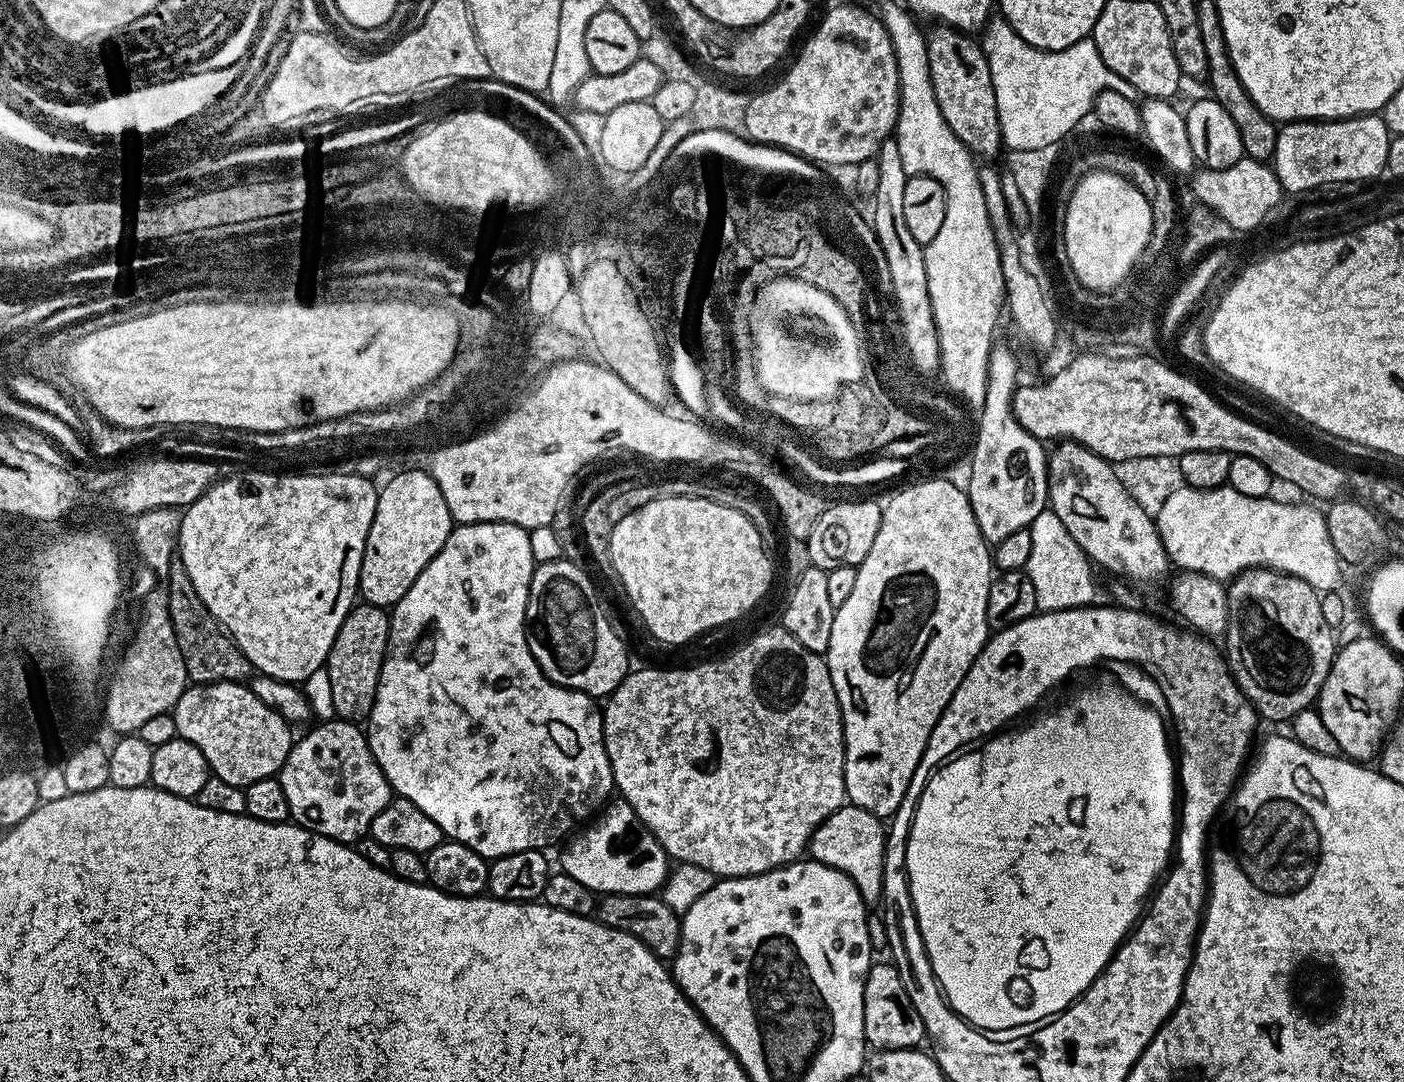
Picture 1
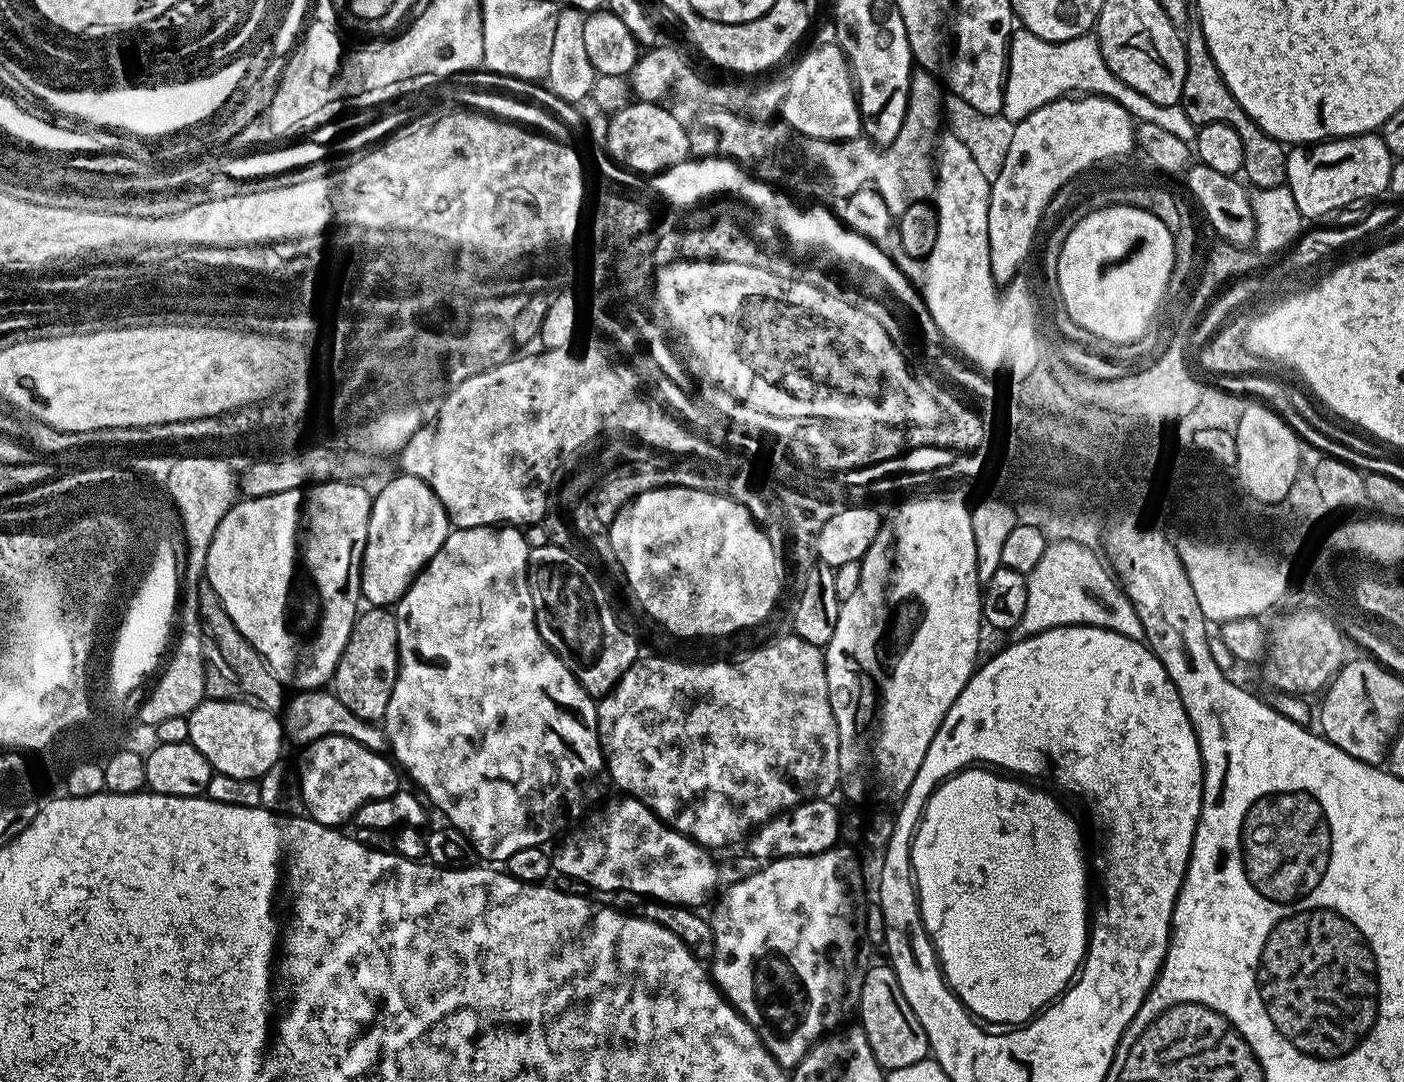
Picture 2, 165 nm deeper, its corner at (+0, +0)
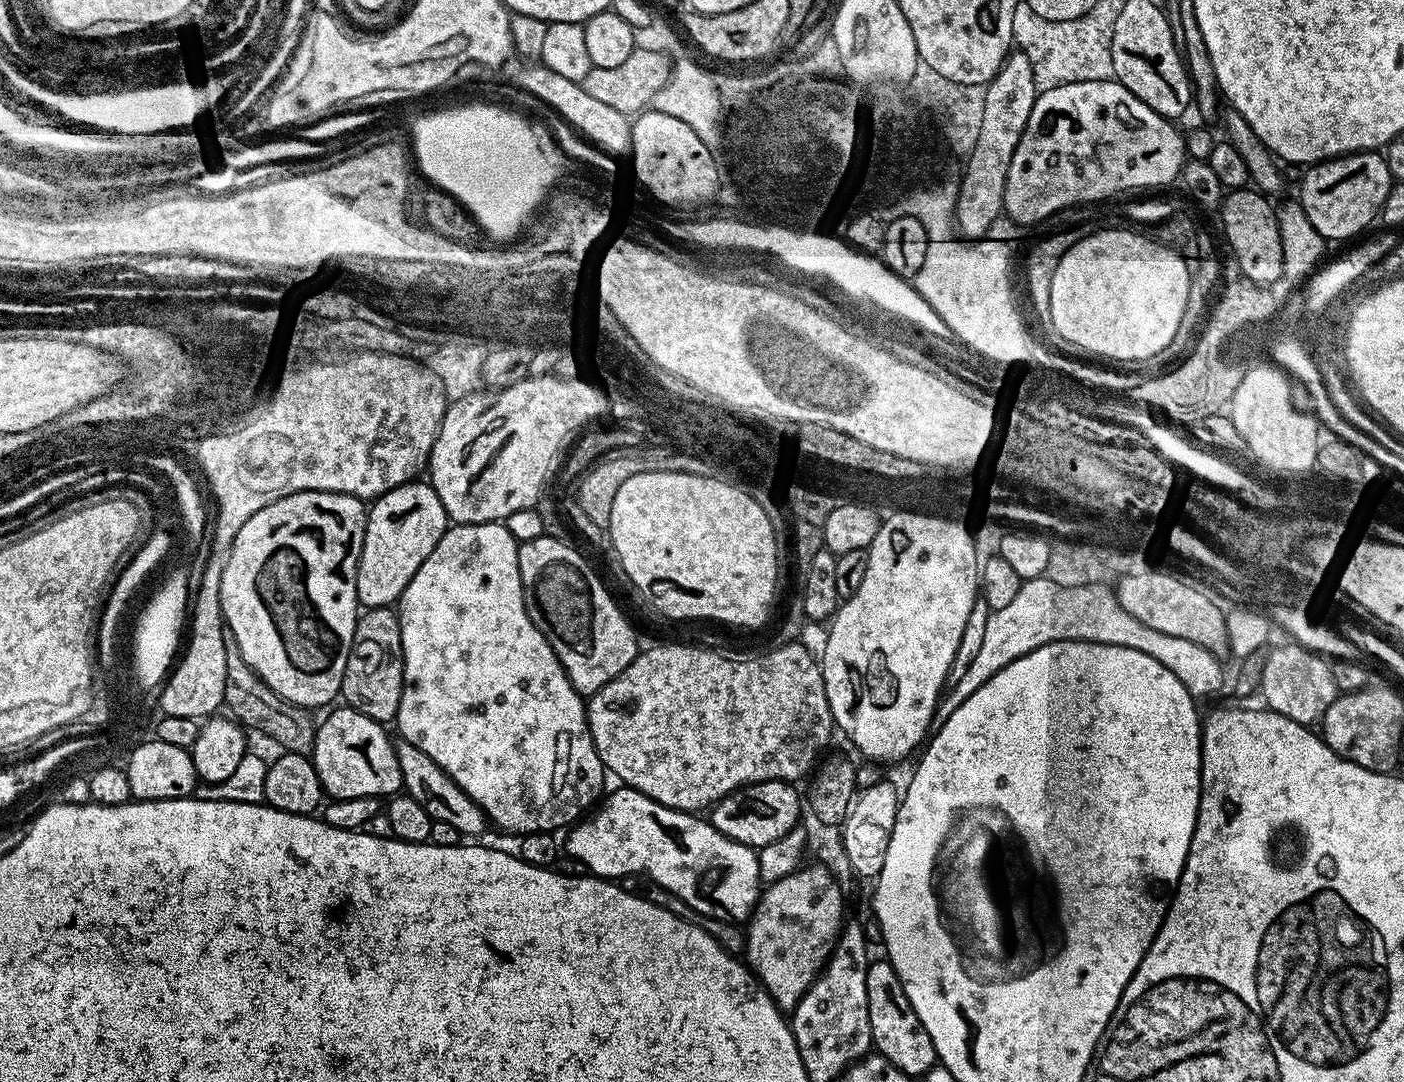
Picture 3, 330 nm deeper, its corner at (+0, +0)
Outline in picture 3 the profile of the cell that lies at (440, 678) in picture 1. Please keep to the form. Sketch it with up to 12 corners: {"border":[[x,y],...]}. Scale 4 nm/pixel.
{"border":[[453,523],[398,601],[394,727],[491,827],[606,769],[526,614],[520,544]]}

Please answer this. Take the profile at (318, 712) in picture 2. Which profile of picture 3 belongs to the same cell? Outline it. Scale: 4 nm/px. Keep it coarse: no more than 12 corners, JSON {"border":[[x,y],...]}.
{"border":[[395,746],[403,791],[461,837],[483,837],[483,810],[430,754]]}

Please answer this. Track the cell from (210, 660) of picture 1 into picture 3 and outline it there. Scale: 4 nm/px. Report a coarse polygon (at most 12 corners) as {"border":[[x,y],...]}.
{"border":[[226,643],[223,707],[277,749],[311,757],[317,717]]}

